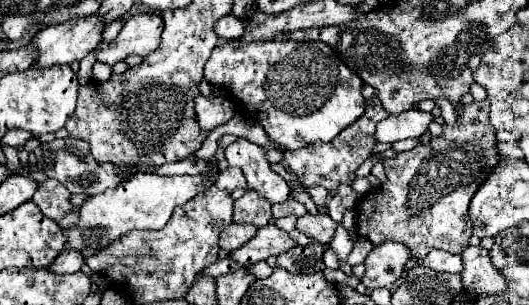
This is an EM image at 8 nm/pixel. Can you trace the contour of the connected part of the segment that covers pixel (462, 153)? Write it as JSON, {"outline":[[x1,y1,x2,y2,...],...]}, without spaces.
{"outline":[[473,102,469,106,461,106,457,110,461,116,455,126,443,126,443,134,433,138,429,146,415,146,409,152,397,154,397,158,383,160,387,182,359,198,357,210,357,232,367,238,375,246,393,240,401,242,411,250,411,256,423,260,433,248,441,248,453,254,461,254,465,246,469,246,471,238,471,220,469,220,469,202,473,192,481,186,481,180,489,176,493,164,499,160,499,152,495,148,495,128,489,124,489,102]]}

